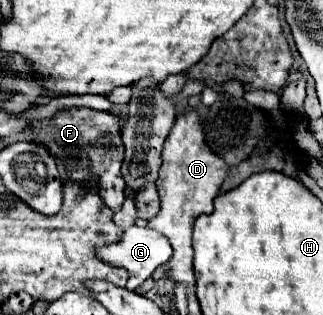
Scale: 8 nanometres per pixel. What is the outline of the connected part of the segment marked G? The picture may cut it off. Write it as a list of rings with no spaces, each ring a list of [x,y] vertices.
[[[132,225],[130,229],[126,229],[120,237],[118,243],[112,243],[112,245],[104,245],[104,247],[96,247],[94,255],[104,261],[104,263],[112,263],[112,265],[118,265],[122,269],[128,271],[128,283],[126,283],[126,289],[134,291],[138,285],[142,285],[158,265],[164,265],[170,257],[172,257],[172,247],[168,243],[168,239],[148,227],[136,227]]]

